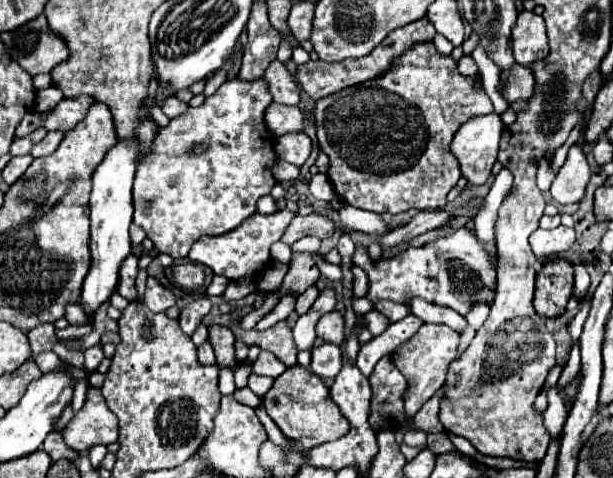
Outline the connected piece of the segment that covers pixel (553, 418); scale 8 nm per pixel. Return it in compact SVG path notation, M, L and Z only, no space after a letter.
M556 386L548 388L546 394L548 394L548 410L544 412L544 426L550 430L550 438L558 440L558 438L562 438L562 428L564 428L568 410L566 410L564 400L560 398Z

